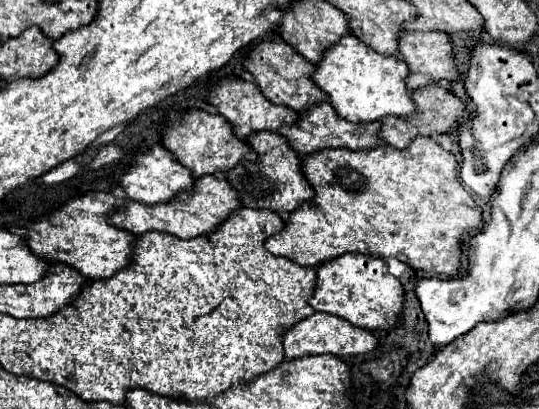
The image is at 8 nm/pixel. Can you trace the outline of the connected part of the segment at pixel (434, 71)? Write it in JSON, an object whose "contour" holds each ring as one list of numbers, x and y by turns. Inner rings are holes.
{"contour":[[404,32,400,38,400,54,410,68,410,76,406,84,412,90,438,84,438,82,452,82,462,74,454,60,452,40,444,32]]}

